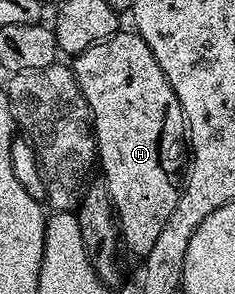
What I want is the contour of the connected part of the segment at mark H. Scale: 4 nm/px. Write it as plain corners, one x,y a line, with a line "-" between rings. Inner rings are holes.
118,31
102,43
75,54
76,62
71,62
70,68
92,112
98,169
104,172
102,180
108,186
116,211
123,248
129,249
136,259
143,259
150,247
154,247
158,235
162,235
162,227
180,198
182,170
186,165
186,126
178,95
174,95
174,87
170,87
162,67
158,67
158,59
154,59
139,33
124,32

